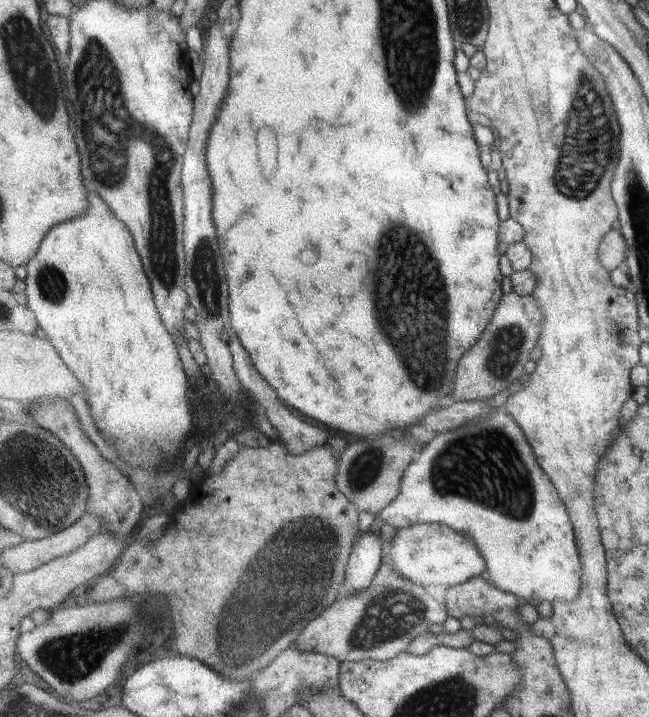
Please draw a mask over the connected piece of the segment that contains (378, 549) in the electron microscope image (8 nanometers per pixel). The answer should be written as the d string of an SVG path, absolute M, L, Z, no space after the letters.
M365 532L356 540L347 568L347 596L357 594L371 586L377 570L381 568L386 545L373 532Z

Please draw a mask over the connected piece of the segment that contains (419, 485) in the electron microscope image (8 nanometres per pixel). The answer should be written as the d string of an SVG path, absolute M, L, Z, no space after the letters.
M504 406L493 408L489 416L477 422L437 433L422 451L416 453L413 464L404 472L399 496L377 516L383 524L389 524L397 531L406 524L437 523L471 536L486 560L490 582L533 605L535 610L542 602L571 602L581 592L582 560L566 504L549 476L537 464L526 433Z

